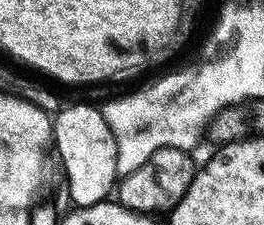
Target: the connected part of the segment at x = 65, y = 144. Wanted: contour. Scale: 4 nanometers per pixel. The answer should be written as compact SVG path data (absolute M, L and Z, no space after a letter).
M88 104L61 107L54 116L54 152L64 163L63 175L68 181L75 207L85 208L109 199L118 184L116 147L114 134L110 134L110 126L106 126L106 118L99 107L91 108Z

